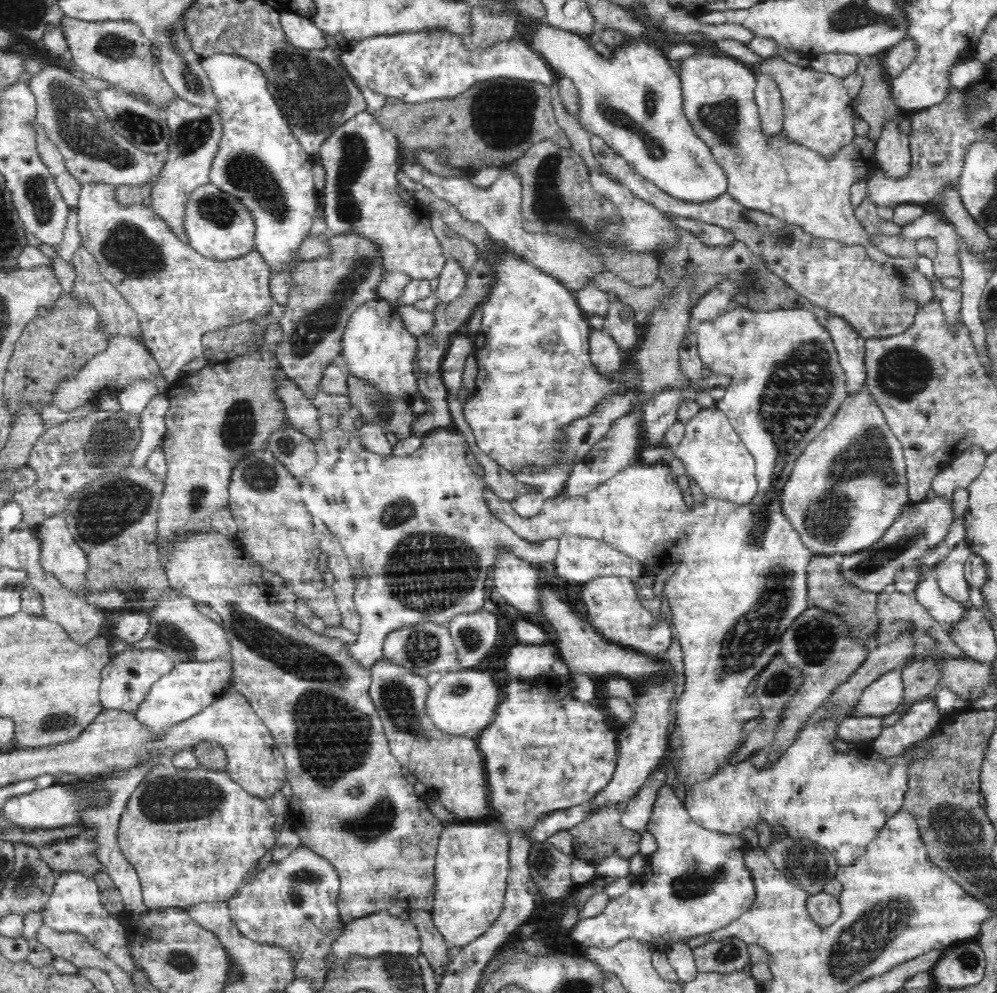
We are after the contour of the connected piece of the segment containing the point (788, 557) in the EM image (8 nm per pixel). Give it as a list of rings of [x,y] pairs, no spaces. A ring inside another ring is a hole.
[[[736,306],[732,310],[728,310],[724,316],[718,316],[716,320],[712,321],[706,321],[706,322],[701,322],[701,323],[696,323],[694,324],[694,332],[693,336],[697,339],[697,349],[700,355],[700,358],[702,359],[702,362],[706,364],[706,368],[709,368],[711,373],[713,374],[726,374],[727,376],[730,376],[731,379],[731,384],[730,387],[726,388],[726,392],[724,394],[724,398],[722,398],[721,401],[718,402],[717,407],[727,415],[729,418],[729,422],[733,426],[733,429],[737,432],[737,435],[742,439],[742,442],[744,445],[747,446],[747,449],[754,454],[754,458],[756,458],[756,476],[758,476],[758,490],[757,490],[757,495],[754,496],[754,498],[748,503],[748,504],[741,504],[738,505],[738,503],[734,503],[732,501],[728,501],[726,499],[716,499],[716,497],[706,497],[704,502],[694,502],[693,506],[687,507],[686,502],[684,502],[684,494],[682,490],[680,489],[680,486],[678,485],[678,481],[676,481],[676,476],[672,475],[672,470],[666,463],[654,463],[654,464],[645,464],[644,462],[636,462],[634,464],[630,464],[630,466],[626,466],[626,468],[623,468],[616,476],[612,476],[610,480],[607,480],[604,482],[604,484],[600,484],[598,488],[595,488],[594,490],[591,490],[590,492],[587,492],[586,494],[583,495],[576,495],[576,496],[571,496],[571,497],[566,497],[564,495],[558,495],[555,496],[554,498],[548,499],[544,501],[542,510],[536,515],[533,516],[532,518],[522,518],[520,515],[516,514],[516,511],[511,506],[510,502],[506,502],[505,500],[502,500],[501,498],[498,498],[487,486],[485,486],[485,482],[483,482],[483,470],[480,464],[477,463],[477,460],[475,459],[475,456],[473,455],[473,452],[471,450],[468,450],[468,462],[470,462],[470,465],[472,465],[472,468],[474,468],[474,471],[476,471],[476,475],[482,479],[482,484],[484,488],[484,498],[486,499],[486,502],[488,503],[490,512],[495,515],[496,518],[499,518],[506,526],[509,526],[518,536],[521,536],[524,540],[530,541],[531,543],[534,542],[544,542],[544,540],[548,540],[550,538],[554,539],[559,539],[560,536],[579,536],[580,538],[592,538],[596,540],[602,540],[603,542],[608,543],[612,548],[616,548],[616,550],[620,550],[620,552],[624,552],[624,554],[627,554],[628,556],[631,556],[634,560],[640,560],[642,562],[644,568],[643,572],[646,575],[653,575],[654,578],[656,578],[662,570],[664,570],[664,566],[670,566],[670,564],[674,564],[676,566],[676,572],[668,578],[666,581],[666,586],[664,586],[664,594],[666,594],[666,598],[668,598],[668,604],[670,604],[670,610],[672,610],[672,620],[673,620],[673,625],[675,626],[678,636],[680,637],[680,643],[682,646],[682,651],[684,654],[684,666],[685,666],[685,684],[684,684],[684,690],[680,694],[680,696],[677,698],[677,703],[676,703],[676,730],[674,732],[671,732],[669,734],[669,747],[667,748],[665,758],[664,758],[664,763],[665,766],[668,768],[668,772],[673,773],[677,772],[678,775],[678,782],[682,782],[684,784],[685,788],[688,789],[692,784],[696,784],[696,782],[700,782],[700,780],[708,780],[708,778],[712,778],[720,768],[726,766],[726,762],[728,762],[728,758],[740,748],[740,744],[744,742],[745,736],[748,733],[743,733],[742,728],[744,728],[744,724],[750,720],[757,719],[761,716],[761,708],[760,708],[760,701],[756,699],[754,696],[754,693],[748,694],[748,686],[750,686],[750,682],[754,680],[754,676],[756,674],[761,674],[762,670],[770,664],[770,660],[772,658],[776,658],[776,654],[780,652],[778,650],[778,644],[780,644],[780,636],[782,636],[782,632],[786,632],[786,628],[802,614],[802,612],[806,611],[806,608],[810,606],[810,602],[806,602],[806,600],[809,600],[809,594],[806,592],[806,566],[808,566],[808,563],[810,562],[810,559],[814,556],[814,554],[811,552],[809,548],[806,548],[804,546],[804,543],[802,542],[802,539],[800,538],[800,535],[792,528],[792,525],[786,518],[784,518],[784,514],[782,514],[782,510],[780,510],[780,494],[782,494],[782,488],[784,488],[784,484],[786,484],[786,480],[788,480],[788,476],[790,476],[790,472],[792,472],[792,468],[794,468],[794,462],[796,462],[796,458],[804,452],[804,448],[832,422],[832,418],[834,418],[834,414],[838,412],[838,408],[842,406],[842,402],[844,402],[846,396],[847,396],[847,390],[846,390],[846,380],[847,377],[844,374],[844,369],[842,366],[840,366],[840,361],[839,361],[839,356],[837,353],[837,350],[835,349],[835,344],[833,343],[833,338],[831,337],[831,334],[828,332],[826,328],[824,328],[819,322],[816,316],[812,314],[811,312],[808,312],[807,310],[804,310],[802,308],[796,308],[796,309],[780,309],[777,311],[772,311],[772,312],[756,312],[752,311],[752,309],[747,309],[746,307],[742,306]],[[798,420],[802,420],[804,422],[804,426],[806,426],[806,430],[802,428],[798,428],[798,434],[802,434],[800,436],[800,440],[796,440],[796,422]]]

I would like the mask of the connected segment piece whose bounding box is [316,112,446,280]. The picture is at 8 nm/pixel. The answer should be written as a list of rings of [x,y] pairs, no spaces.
[[[360,112],[331,134],[316,159],[326,172],[324,215],[328,239],[358,234],[379,246],[386,273],[403,272],[414,280],[439,278],[446,257],[431,228],[430,213],[397,179],[402,152],[394,133],[385,130],[370,113]]]

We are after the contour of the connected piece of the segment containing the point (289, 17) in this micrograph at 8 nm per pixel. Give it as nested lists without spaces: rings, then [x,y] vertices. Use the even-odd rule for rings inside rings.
[[[279,10],[279,21],[290,44],[309,51],[327,47],[323,30],[320,30],[311,19],[292,11]]]

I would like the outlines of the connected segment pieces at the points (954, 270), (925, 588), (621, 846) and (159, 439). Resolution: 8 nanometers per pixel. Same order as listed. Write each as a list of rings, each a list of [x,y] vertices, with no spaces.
[[[922,213],[912,222],[901,228],[900,237],[917,242],[919,239],[930,239],[936,242],[938,251],[933,258],[933,270],[938,279],[957,276],[961,278],[961,260],[959,252],[959,235],[954,225],[940,220],[934,213]]]
[[[933,570],[918,572],[920,581],[914,591],[918,603],[922,604],[928,613],[938,622],[953,624],[960,622],[966,614],[966,607],[960,602],[950,599],[940,590]]]
[[[624,802],[596,808],[596,810],[590,812],[590,816],[584,822],[577,824],[574,828],[570,828],[570,834],[573,836],[574,857],[596,865],[608,858],[608,856],[618,855],[629,860],[639,852],[641,834],[628,830],[628,828],[624,828],[621,825],[623,806]]]
[[[158,394],[148,402],[148,406],[139,415],[141,437],[130,459],[130,467],[142,468],[154,447],[162,447],[166,438],[165,416],[170,401],[164,394]]]

